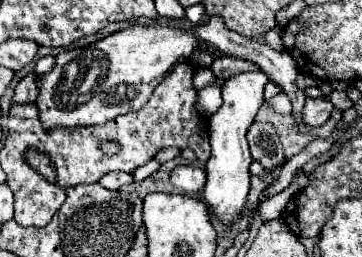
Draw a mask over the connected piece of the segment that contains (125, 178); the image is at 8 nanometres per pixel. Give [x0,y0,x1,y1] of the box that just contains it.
[99,173,133,189]

